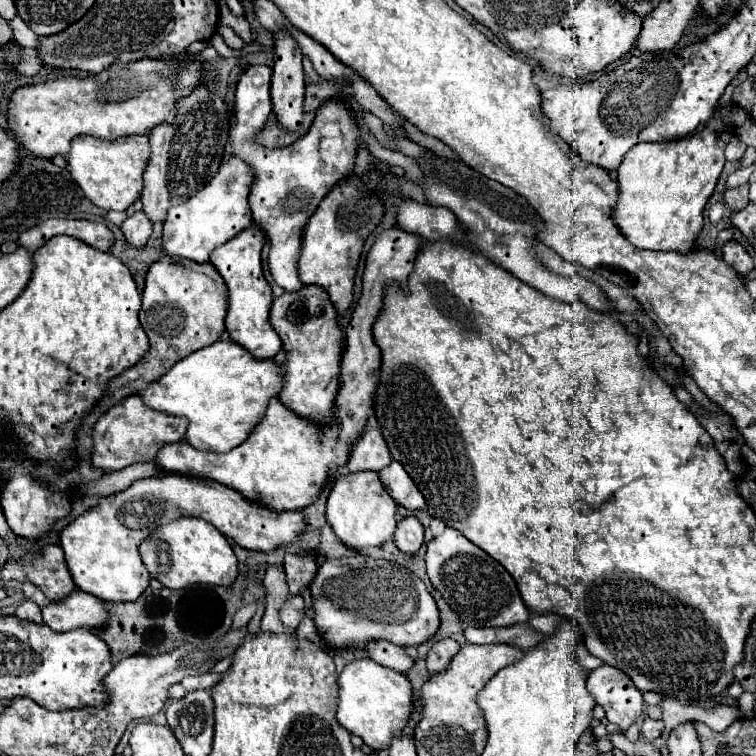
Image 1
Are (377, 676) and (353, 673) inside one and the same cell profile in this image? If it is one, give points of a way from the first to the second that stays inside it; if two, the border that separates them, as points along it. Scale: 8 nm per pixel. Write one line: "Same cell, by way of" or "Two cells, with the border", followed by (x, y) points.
Same cell, by way of (365, 676)

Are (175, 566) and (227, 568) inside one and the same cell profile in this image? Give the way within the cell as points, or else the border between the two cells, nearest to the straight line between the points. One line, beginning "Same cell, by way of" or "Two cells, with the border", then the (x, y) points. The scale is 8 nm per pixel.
Same cell, by way of (192, 566), (203, 573)

